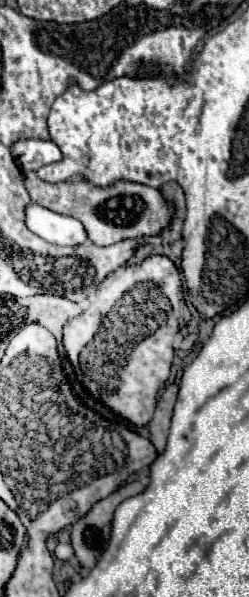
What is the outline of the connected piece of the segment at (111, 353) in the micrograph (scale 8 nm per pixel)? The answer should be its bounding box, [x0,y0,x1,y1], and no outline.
[63,256,191,426]

